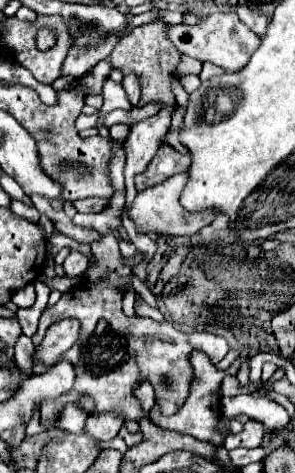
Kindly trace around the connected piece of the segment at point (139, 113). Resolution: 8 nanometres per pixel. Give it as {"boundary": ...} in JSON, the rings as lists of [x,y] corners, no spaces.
{"boundary":[[[136,106],[130,111],[116,109],[105,118],[105,126],[110,127],[118,122],[130,126],[153,116],[153,114],[155,114],[155,106],[144,106],[142,108]]]}

